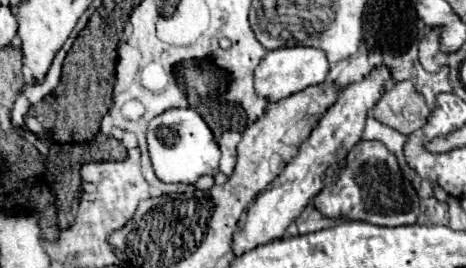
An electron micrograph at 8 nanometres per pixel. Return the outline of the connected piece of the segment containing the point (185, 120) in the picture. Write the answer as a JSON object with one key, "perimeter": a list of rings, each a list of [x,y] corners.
{"perimeter":[[[190,107],[168,109],[156,115],[148,125],[148,149],[154,173],[164,183],[194,185],[202,175],[216,175],[220,149],[204,119]]]}

